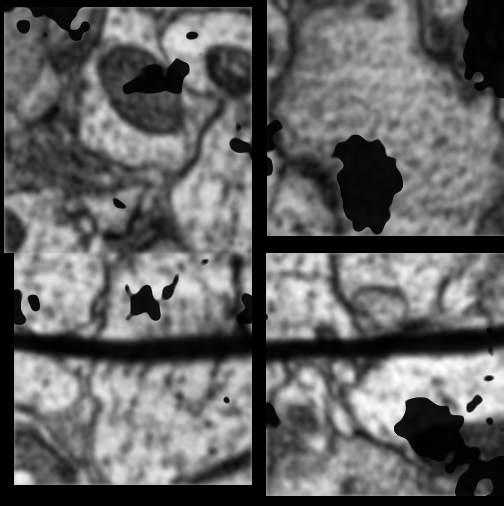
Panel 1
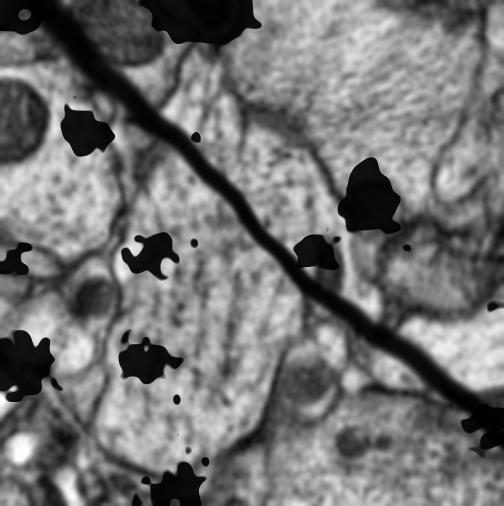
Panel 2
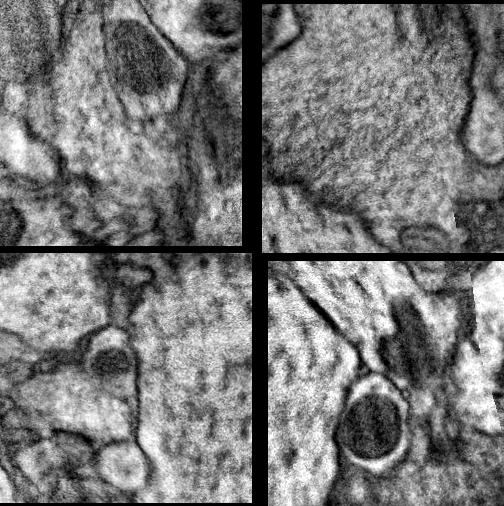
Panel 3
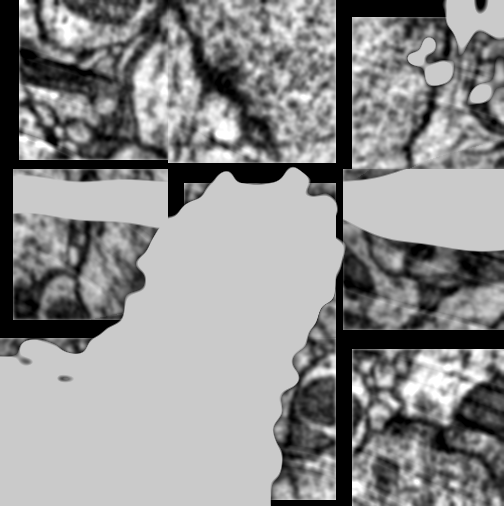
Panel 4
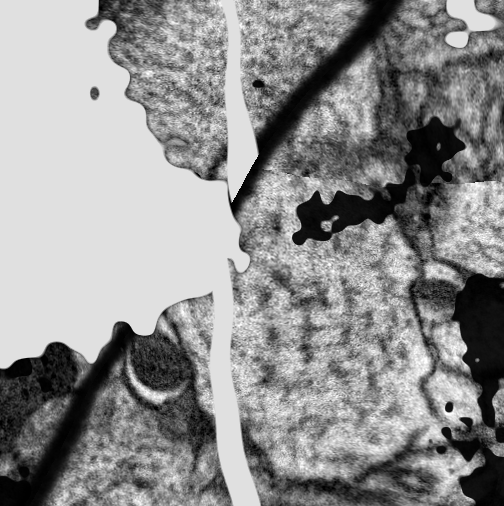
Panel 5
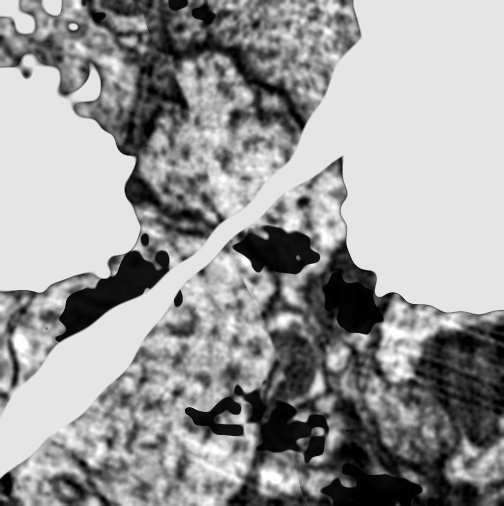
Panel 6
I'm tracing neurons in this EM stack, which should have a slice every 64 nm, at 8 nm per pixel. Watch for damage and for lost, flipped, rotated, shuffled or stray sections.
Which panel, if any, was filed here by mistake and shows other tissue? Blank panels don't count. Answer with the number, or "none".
none

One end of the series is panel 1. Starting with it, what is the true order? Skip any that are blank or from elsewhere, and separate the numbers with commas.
1, 2, 4, 5, 3, 6

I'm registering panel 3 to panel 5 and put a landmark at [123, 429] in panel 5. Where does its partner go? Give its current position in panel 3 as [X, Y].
[413, 502]

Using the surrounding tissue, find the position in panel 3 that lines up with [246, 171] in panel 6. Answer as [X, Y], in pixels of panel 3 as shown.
[329, 269]

